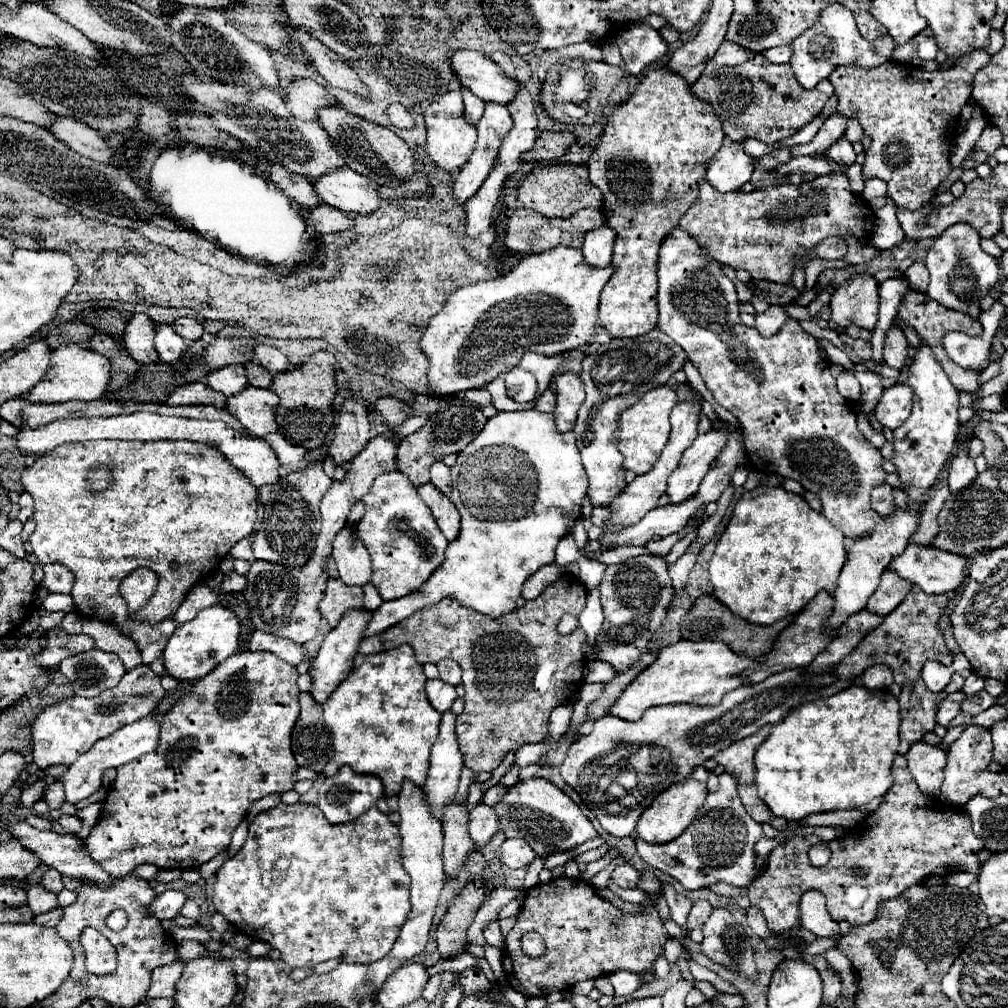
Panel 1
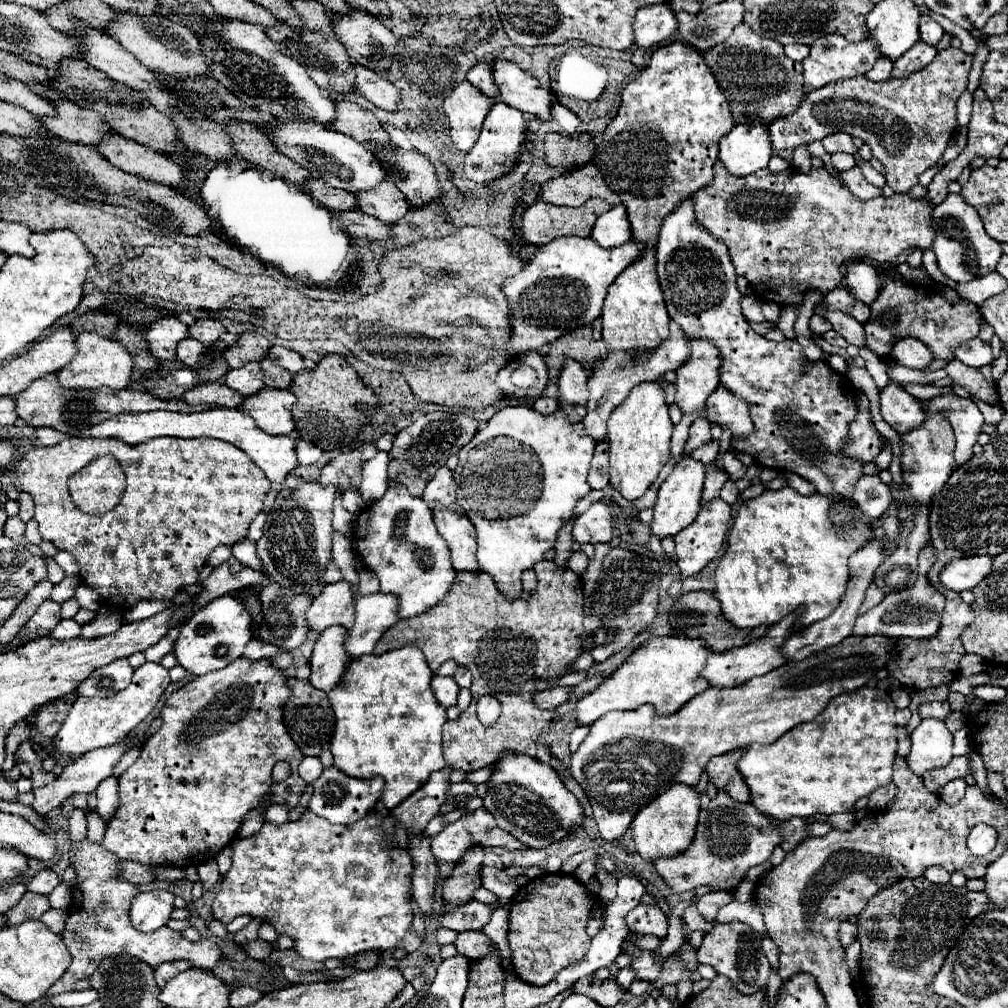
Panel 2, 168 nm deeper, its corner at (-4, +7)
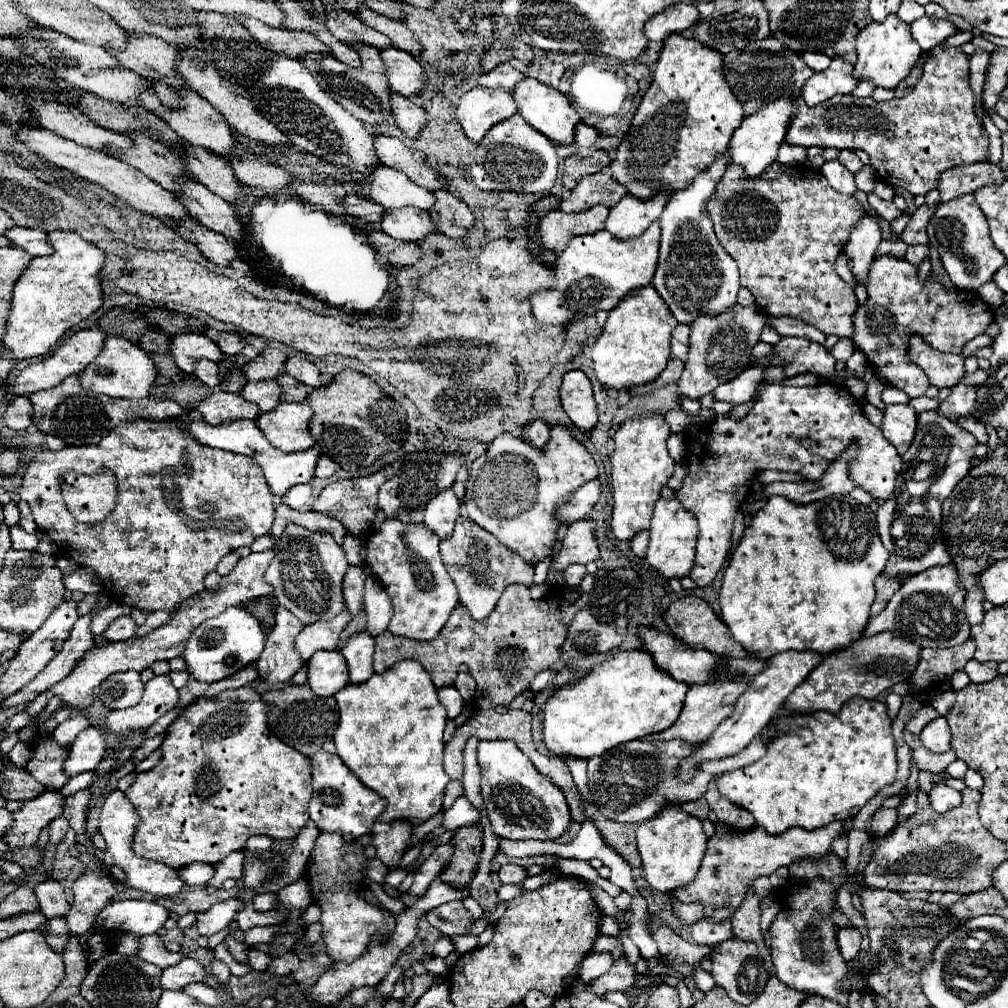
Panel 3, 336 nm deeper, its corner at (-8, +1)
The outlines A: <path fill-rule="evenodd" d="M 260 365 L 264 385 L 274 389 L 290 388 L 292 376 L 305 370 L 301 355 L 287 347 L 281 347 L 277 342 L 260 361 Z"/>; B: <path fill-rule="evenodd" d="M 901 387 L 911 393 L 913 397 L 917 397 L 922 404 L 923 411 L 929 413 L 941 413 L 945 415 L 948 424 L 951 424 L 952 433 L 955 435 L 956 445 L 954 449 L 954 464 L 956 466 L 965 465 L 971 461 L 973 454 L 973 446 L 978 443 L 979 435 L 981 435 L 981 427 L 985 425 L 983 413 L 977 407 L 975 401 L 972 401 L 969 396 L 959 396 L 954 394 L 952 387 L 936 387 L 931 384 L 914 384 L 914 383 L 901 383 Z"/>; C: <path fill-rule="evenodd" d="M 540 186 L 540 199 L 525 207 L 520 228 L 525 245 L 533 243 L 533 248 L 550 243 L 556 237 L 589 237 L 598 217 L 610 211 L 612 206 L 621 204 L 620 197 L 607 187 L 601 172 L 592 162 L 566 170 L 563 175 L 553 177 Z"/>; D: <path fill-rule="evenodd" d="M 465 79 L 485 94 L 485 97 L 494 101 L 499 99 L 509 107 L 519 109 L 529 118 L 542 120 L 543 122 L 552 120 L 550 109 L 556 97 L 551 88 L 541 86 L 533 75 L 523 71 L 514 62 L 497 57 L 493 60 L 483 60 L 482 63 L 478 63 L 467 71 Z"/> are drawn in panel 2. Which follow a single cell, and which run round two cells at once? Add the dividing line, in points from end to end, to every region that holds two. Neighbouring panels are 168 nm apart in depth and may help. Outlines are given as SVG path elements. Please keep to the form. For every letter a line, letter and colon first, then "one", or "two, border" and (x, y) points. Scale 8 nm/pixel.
A: two, border (266, 356), (285, 368), (292, 375)
B: two, border (953, 393), (942, 393), (920, 401)
C: two, border (539, 199), (551, 204), (579, 206), (588, 198), (598, 197), (605, 200), (611, 206)
D: two, border (492, 60), (490, 74), (498, 89), (499, 98)

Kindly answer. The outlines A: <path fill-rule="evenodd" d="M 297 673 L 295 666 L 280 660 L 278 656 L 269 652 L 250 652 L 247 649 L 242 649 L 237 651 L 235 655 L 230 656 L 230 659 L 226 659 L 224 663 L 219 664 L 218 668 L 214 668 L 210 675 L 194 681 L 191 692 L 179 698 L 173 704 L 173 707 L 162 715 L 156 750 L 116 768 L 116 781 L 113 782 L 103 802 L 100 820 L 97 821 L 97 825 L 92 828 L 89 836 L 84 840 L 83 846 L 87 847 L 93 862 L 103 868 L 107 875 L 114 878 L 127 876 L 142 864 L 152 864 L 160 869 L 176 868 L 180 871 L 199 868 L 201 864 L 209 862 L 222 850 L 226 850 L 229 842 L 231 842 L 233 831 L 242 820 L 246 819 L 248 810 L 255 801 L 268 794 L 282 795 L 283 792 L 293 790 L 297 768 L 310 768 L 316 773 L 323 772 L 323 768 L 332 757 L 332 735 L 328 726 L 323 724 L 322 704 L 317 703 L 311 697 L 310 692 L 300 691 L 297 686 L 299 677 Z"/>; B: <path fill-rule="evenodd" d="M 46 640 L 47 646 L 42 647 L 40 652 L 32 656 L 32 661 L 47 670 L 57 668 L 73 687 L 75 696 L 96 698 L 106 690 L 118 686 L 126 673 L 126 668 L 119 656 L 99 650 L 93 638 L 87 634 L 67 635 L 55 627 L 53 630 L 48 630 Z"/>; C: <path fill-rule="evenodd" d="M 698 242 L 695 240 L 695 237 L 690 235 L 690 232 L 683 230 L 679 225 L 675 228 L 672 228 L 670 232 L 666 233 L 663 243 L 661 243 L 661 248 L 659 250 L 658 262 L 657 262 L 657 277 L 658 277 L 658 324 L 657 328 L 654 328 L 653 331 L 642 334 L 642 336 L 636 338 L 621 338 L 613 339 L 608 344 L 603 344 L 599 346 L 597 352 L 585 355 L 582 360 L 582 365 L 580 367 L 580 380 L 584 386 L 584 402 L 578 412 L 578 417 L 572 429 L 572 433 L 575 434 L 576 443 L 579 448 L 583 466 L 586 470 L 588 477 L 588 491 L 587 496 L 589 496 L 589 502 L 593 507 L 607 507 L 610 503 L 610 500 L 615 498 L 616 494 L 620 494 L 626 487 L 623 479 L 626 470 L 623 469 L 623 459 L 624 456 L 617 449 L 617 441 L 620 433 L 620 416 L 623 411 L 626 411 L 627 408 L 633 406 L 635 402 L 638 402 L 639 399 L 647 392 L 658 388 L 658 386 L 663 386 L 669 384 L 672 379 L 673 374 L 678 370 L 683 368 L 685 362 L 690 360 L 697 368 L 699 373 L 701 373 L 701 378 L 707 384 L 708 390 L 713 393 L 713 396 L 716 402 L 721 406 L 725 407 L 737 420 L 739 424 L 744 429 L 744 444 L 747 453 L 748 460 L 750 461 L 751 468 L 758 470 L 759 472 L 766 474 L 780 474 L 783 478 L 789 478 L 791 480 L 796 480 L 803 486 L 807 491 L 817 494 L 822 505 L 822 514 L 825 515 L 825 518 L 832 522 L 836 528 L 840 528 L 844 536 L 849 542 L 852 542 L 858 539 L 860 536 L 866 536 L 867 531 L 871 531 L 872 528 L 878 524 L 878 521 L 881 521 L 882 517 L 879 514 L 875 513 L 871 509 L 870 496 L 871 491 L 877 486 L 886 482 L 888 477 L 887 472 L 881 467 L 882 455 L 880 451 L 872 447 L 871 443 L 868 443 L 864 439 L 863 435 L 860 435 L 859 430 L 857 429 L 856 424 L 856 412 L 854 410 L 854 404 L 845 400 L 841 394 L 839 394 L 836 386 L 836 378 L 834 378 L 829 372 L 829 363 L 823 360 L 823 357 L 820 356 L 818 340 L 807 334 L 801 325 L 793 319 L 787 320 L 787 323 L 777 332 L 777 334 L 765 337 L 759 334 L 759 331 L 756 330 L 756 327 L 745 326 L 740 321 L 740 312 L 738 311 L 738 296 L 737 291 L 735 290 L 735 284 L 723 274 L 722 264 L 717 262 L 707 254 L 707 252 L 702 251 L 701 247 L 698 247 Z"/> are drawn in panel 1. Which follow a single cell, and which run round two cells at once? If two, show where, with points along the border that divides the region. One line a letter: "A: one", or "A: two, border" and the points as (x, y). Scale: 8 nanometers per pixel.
A: two, border (300, 691), (297, 697), (299, 711), (290, 733), (291, 751), (294, 760), (300, 766)
B: two, border (95, 647), (65, 658), (57, 667)
C: two, border (657, 328), (666, 333), (686, 353), (688, 359)

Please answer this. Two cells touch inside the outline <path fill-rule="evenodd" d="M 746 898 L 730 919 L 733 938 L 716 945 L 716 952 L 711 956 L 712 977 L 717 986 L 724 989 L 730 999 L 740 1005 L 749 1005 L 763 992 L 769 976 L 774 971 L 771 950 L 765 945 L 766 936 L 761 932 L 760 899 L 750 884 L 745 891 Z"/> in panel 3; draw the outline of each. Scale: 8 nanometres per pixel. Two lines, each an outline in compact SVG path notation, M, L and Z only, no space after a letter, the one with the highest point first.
M750 884L745 891L746 898L737 911L734 911L730 919L734 937L739 937L742 941L752 941L757 945L759 954L764 961L767 976L771 976L774 971L771 950L765 945L766 936L761 932L761 909L760 899Z
M734 937L716 945L716 952L711 956L712 977L717 986L724 989L730 999L740 1005L749 1005L763 992L769 976L759 950L752 941L742 941Z

